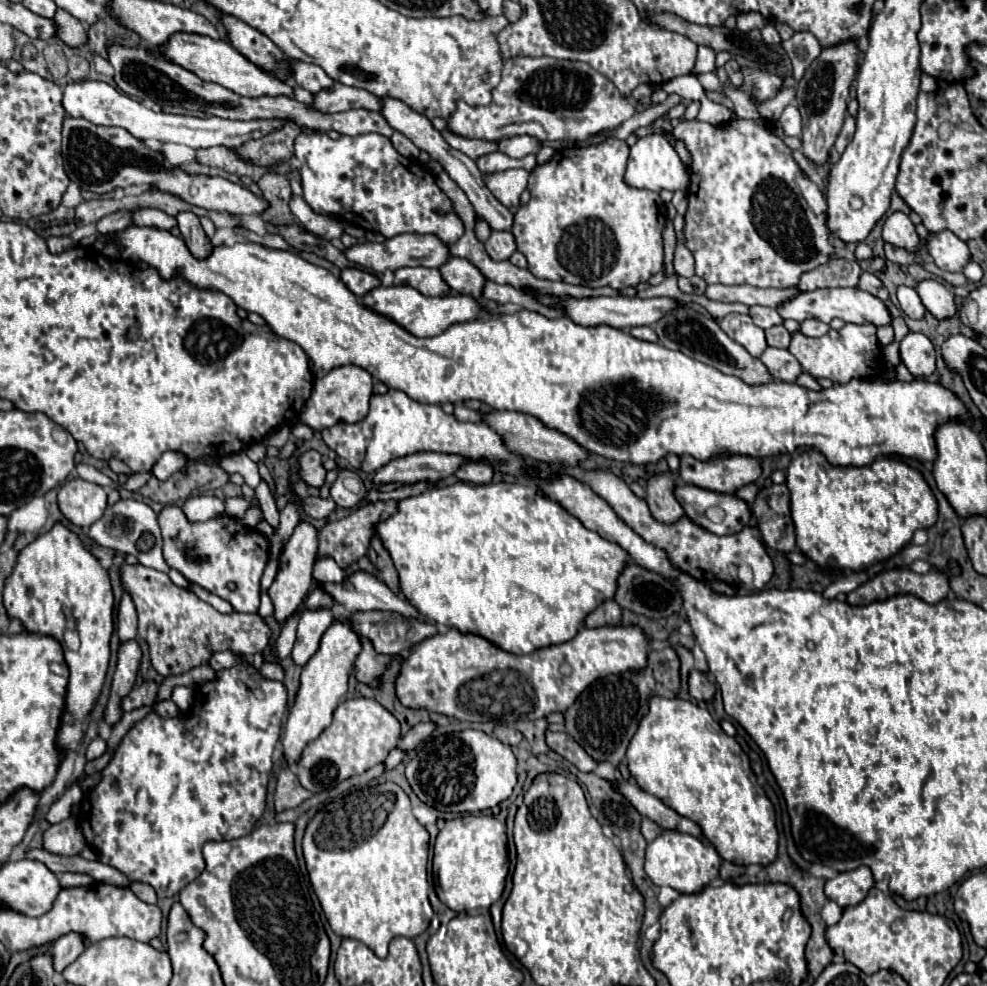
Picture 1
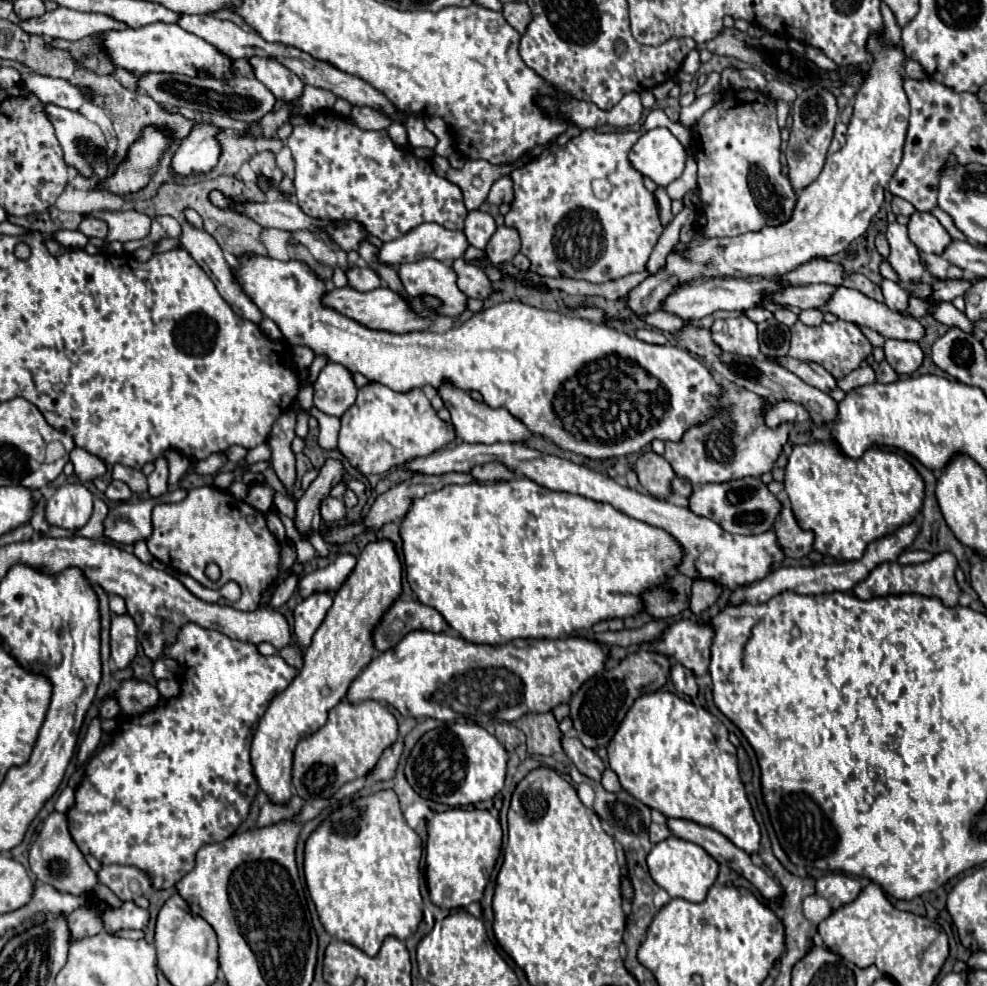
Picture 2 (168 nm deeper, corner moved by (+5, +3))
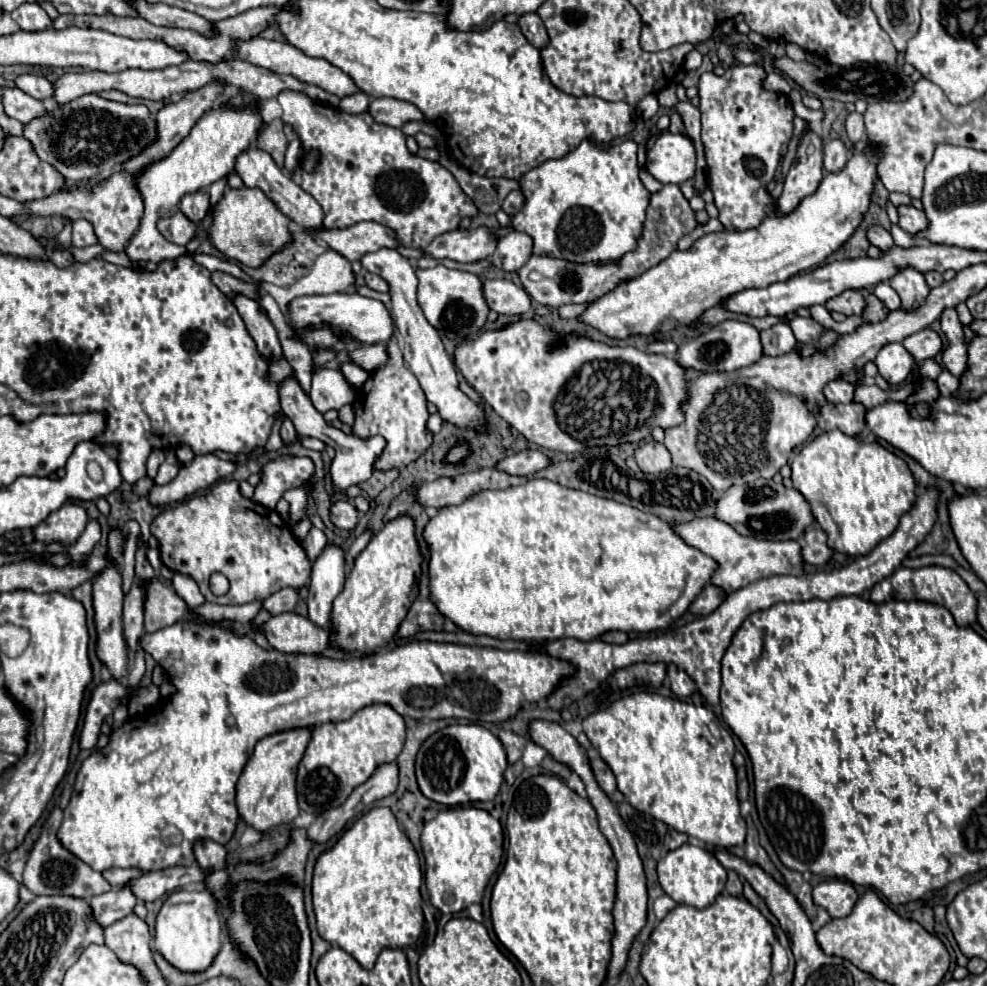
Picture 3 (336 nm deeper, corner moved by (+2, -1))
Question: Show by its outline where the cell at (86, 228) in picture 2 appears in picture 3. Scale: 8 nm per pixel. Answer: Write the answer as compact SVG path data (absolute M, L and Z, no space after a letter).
M77 220L77 222L73 222L71 244L73 244L75 248L85 248L85 246L93 246L93 244L97 244L93 226L91 226L87 220Z

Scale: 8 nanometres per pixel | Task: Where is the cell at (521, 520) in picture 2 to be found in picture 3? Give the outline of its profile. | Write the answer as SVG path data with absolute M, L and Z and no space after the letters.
M529 480L523 486L509 486L507 490L483 490L473 498L465 500L459 506L441 508L437 516L429 520L425 526L425 540L431 546L429 560L429 580L431 580L431 596L439 608L439 612L451 618L461 630L469 634L485 634L499 640L525 640L525 642L541 642L541 640L557 640L557 638L577 638L577 640L593 640L605 632L621 630L621 632L653 632L663 630L673 624L679 616L687 612L687 606L695 600L695 594L709 584L711 576L719 568L713 558L689 546L679 534L675 534L675 526L655 514L647 514L635 510L633 506L619 504L609 498L599 498L581 490L573 490L567 486L559 486L551 480Z

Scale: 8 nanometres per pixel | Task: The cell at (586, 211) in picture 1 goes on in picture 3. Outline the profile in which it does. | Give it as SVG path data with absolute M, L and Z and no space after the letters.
M583 140L567 156L543 162L539 168L529 170L519 182L525 194L525 206L513 216L511 226L533 238L533 254L547 254L571 262L617 262L625 252L635 250L649 206L649 192L639 180L637 144L633 140L625 140L607 150Z

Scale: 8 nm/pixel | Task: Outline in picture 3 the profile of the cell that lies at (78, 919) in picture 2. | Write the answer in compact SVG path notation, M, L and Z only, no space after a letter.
M125 884L117 890L109 890L107 894L99 894L95 898L91 898L91 908L95 914L95 920L105 928L121 918L125 918L127 914L133 912L137 898L131 892L131 888Z

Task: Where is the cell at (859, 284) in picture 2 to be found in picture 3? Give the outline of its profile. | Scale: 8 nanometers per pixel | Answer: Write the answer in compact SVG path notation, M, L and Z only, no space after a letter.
M861 290L861 292L865 296L865 300L867 300L867 308L865 308L863 316L861 316L863 322L881 322L889 314L889 310L873 294L867 294L867 290Z

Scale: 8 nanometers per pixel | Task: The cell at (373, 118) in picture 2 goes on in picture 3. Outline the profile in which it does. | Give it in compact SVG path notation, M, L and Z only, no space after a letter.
M375 98L369 106L371 116L381 122L395 128L401 128L409 120L423 120L423 114L417 106L411 106L411 102L395 100L395 98Z

